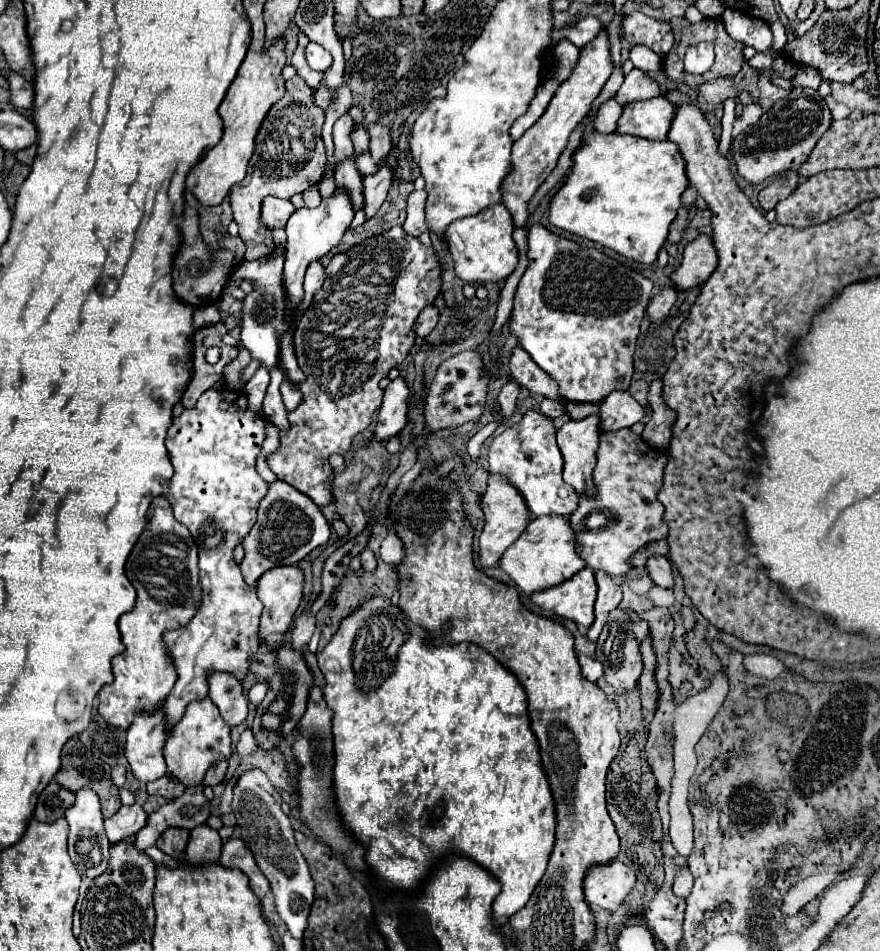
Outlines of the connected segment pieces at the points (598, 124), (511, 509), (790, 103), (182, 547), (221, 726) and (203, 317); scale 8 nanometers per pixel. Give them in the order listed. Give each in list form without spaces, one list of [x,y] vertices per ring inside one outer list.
[[[613,98],[607,100],[607,102],[599,108],[599,112],[597,112],[597,118],[595,118],[593,128],[595,128],[599,134],[611,134],[611,132],[615,132],[617,118],[619,118],[621,110],[623,110],[623,108],[621,108]]]
[[[491,474],[487,492],[483,496],[483,512],[485,512],[485,528],[479,538],[479,556],[481,556],[479,560],[483,566],[495,566],[501,560],[503,550],[507,550],[531,522],[531,514],[527,510],[521,492],[515,486],[511,486],[511,482],[503,474]]]
[[[793,88],[785,100],[779,100],[761,118],[763,122],[749,126],[745,132],[735,136],[731,146],[739,174],[751,184],[771,180],[785,170],[797,170],[809,158],[823,132],[831,126],[829,106],[819,92],[811,88]]]
[[[163,496],[151,502],[147,528],[127,558],[125,574],[137,590],[137,602],[131,612],[119,618],[119,632],[125,652],[111,660],[115,682],[99,692],[97,708],[107,724],[121,730],[131,726],[137,712],[153,710],[171,692],[177,672],[171,656],[167,654],[163,634],[187,626],[201,606],[197,544],[189,530],[173,518],[171,506],[167,506]]]
[[[205,698],[203,702],[191,702],[187,714],[179,724],[173,726],[169,740],[165,744],[167,772],[185,786],[199,786],[205,772],[219,760],[229,760],[231,756],[231,730],[223,722],[217,706]]]
[[[215,304],[195,310],[195,328],[213,326],[213,324],[217,324],[219,320],[221,320],[221,316],[219,316],[219,308],[217,308]]]

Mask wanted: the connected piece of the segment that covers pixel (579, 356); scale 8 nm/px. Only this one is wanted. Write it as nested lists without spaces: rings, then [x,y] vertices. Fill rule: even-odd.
[[[543,224],[529,226],[529,266],[515,292],[515,306],[509,318],[511,332],[531,354],[539,368],[559,384],[561,398],[569,402],[603,402],[615,390],[627,390],[633,376],[633,352],[639,326],[649,304],[653,282],[633,268],[609,258],[607,254],[585,248],[555,236]]]

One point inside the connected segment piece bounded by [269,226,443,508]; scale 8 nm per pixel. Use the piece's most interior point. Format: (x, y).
(360, 325)

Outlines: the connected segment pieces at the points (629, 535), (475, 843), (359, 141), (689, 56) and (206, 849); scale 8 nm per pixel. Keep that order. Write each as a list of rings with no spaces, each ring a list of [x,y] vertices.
[[[627,430],[601,434],[601,444],[597,452],[597,466],[593,470],[593,482],[597,492],[579,496],[579,508],[571,514],[571,528],[577,534],[577,550],[587,560],[593,570],[607,570],[611,576],[625,576],[633,570],[629,562],[631,556],[647,546],[649,542],[667,538],[667,522],[663,520],[663,504],[657,500],[657,492],[663,486],[663,468],[667,464],[669,452],[651,448],[639,434]]]
[[[367,596],[353,614],[343,618],[337,634],[331,638],[331,642],[325,646],[323,652],[317,654],[319,668],[327,680],[325,684],[325,700],[333,714],[333,738],[335,738],[335,768],[333,768],[333,780],[335,780],[335,792],[337,792],[337,806],[339,812],[347,824],[347,828],[353,830],[353,834],[361,840],[361,844],[367,848],[365,860],[375,872],[375,888],[377,892],[383,892],[383,888],[405,888],[409,892],[417,892],[417,888],[423,884],[425,876],[433,870],[433,866],[445,856],[445,854],[461,854],[469,856],[475,862],[479,862],[483,868],[495,874],[495,878],[503,884],[501,894],[495,898],[493,914],[515,914],[521,910],[529,896],[533,894],[537,882],[541,880],[547,860],[551,856],[551,850],[555,846],[555,800],[551,794],[551,786],[547,780],[547,774],[541,764],[539,756],[539,744],[535,734],[531,732],[531,718],[527,712],[527,696],[515,674],[511,674],[507,668],[503,668],[491,654],[487,654],[481,646],[475,644],[443,644],[443,646],[431,646],[427,642],[429,632],[421,628],[419,624],[411,622],[397,604],[393,604],[389,598],[383,596]]]
[[[355,124],[355,126],[353,126],[351,140],[353,140],[353,146],[355,146],[355,154],[367,152],[367,142],[369,142],[369,138],[367,138],[367,130],[365,130],[365,126]]]
[[[701,42],[699,46],[691,46],[684,56],[684,68],[691,74],[703,74],[713,64],[713,46]]]
[[[203,824],[191,830],[191,838],[185,850],[185,862],[187,864],[209,864],[217,862],[221,856],[221,836],[211,826]]]

